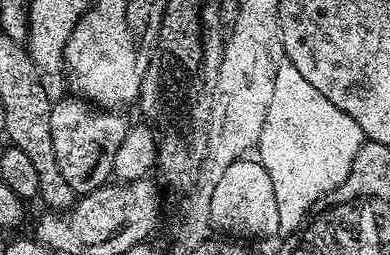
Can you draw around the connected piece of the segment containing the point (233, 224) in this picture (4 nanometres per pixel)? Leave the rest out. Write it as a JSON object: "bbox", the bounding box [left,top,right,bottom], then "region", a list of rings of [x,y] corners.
{"bbox":[209,158,279,238],"region":[[[243,158],[237,160],[236,162],[232,163],[231,166],[228,166],[228,169],[224,170],[223,177],[220,178],[220,181],[216,184],[215,189],[212,192],[212,201],[209,207],[209,216],[211,225],[218,231],[224,230],[226,234],[237,236],[236,234],[240,235],[237,237],[246,238],[242,236],[276,236],[279,233],[279,219],[277,217],[277,203],[276,203],[276,194],[273,193],[272,187],[272,180],[268,177],[268,172],[264,170],[261,161],[258,161],[254,158]]]}

